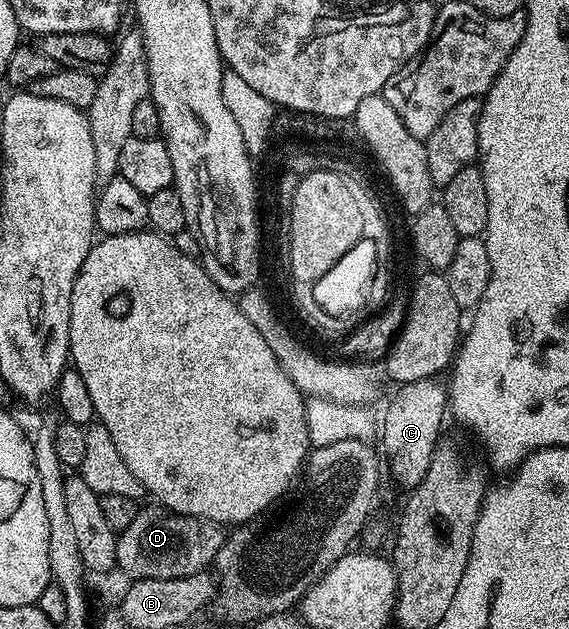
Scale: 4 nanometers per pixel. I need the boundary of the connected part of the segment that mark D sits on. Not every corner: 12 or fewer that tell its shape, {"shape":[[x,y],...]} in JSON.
{"shape":[[141,510],[116,536],[132,579],[190,577],[222,549],[219,523]]}

